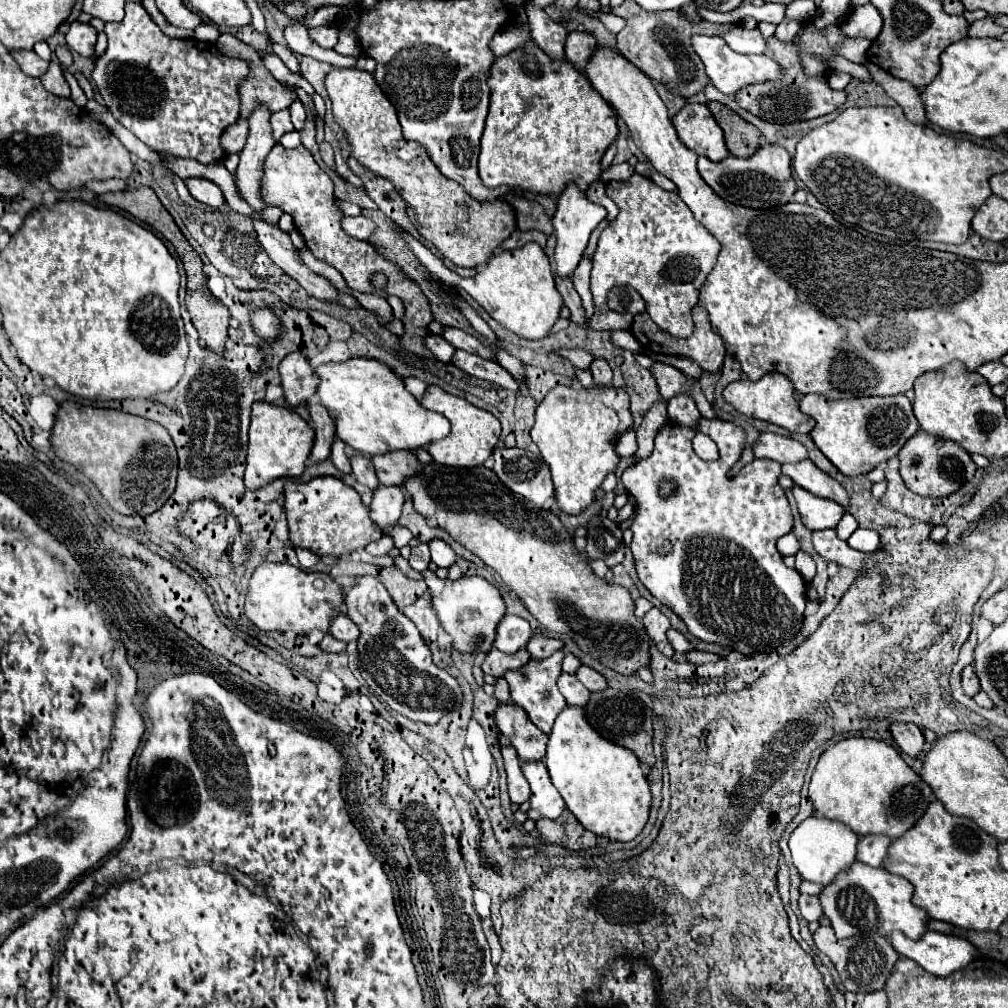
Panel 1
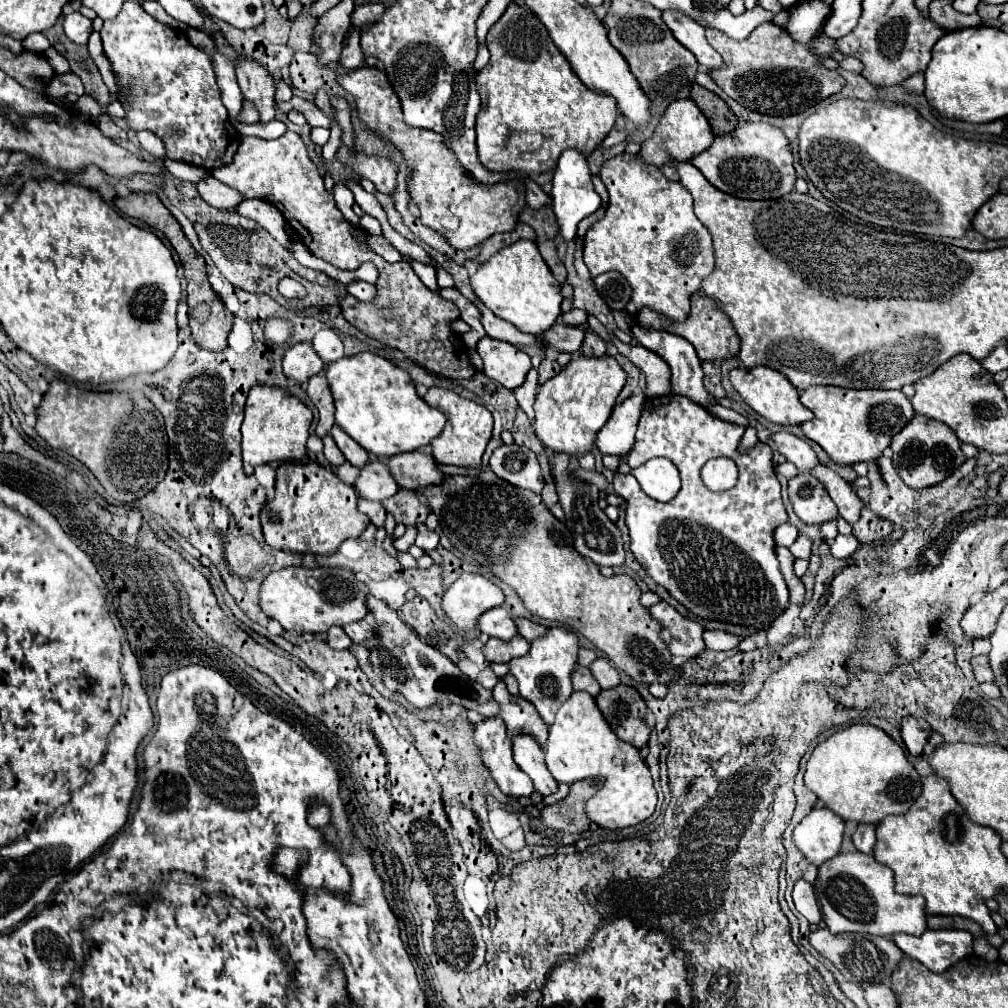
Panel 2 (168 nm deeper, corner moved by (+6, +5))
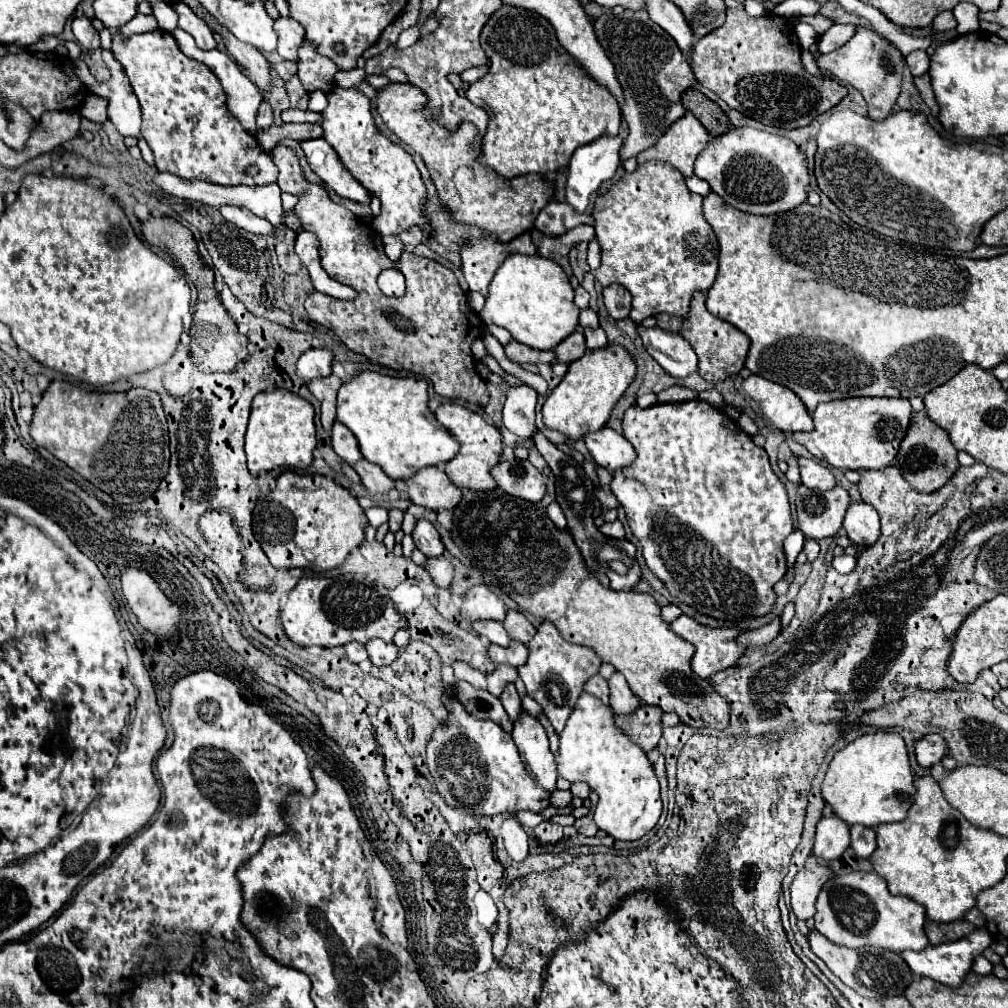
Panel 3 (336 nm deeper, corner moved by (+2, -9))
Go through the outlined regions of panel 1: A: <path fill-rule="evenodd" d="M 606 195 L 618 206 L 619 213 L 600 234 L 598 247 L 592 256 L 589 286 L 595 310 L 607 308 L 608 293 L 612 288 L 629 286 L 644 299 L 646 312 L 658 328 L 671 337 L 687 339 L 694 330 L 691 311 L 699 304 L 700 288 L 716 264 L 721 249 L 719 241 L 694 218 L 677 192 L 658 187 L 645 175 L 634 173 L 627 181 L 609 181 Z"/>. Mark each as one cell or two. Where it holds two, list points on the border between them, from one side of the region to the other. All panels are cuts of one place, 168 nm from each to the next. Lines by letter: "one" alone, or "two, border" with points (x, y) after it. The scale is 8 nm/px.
A: one

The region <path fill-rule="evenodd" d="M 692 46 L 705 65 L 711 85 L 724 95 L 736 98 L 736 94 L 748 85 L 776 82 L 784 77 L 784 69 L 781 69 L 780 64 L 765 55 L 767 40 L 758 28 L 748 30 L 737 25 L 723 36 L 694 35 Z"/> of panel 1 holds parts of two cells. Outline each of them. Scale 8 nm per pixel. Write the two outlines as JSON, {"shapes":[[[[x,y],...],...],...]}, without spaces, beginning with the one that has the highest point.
{"shapes":[[[[737,25],[729,30],[729,33],[724,34],[722,39],[736,53],[745,55],[765,54],[767,48],[767,40],[762,37],[758,28],[748,30],[742,25]]],[[[694,35],[692,36],[692,46],[705,65],[711,85],[714,85],[718,92],[724,93],[724,95],[736,98],[736,94],[748,85],[776,82],[784,77],[784,69],[781,69],[780,64],[777,64],[777,61],[772,60],[771,57],[765,54],[736,53],[722,39],[722,36]]]]}

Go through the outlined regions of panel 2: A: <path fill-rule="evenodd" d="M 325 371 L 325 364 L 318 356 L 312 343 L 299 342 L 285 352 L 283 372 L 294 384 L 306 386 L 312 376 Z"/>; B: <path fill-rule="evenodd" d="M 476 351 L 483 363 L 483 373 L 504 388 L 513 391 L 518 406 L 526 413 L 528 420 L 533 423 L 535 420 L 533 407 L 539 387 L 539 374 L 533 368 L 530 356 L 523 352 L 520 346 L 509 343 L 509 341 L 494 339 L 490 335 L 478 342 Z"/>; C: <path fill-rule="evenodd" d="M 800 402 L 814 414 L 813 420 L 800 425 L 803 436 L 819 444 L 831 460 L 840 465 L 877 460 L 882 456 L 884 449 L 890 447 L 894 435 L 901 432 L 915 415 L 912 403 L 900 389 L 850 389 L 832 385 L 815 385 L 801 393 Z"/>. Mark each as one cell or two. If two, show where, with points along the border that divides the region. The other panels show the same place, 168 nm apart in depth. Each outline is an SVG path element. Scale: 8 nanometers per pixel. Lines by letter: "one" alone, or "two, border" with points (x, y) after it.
A: one
B: two, border (532, 366), (527, 372), (523, 383), (512, 390)
C: one

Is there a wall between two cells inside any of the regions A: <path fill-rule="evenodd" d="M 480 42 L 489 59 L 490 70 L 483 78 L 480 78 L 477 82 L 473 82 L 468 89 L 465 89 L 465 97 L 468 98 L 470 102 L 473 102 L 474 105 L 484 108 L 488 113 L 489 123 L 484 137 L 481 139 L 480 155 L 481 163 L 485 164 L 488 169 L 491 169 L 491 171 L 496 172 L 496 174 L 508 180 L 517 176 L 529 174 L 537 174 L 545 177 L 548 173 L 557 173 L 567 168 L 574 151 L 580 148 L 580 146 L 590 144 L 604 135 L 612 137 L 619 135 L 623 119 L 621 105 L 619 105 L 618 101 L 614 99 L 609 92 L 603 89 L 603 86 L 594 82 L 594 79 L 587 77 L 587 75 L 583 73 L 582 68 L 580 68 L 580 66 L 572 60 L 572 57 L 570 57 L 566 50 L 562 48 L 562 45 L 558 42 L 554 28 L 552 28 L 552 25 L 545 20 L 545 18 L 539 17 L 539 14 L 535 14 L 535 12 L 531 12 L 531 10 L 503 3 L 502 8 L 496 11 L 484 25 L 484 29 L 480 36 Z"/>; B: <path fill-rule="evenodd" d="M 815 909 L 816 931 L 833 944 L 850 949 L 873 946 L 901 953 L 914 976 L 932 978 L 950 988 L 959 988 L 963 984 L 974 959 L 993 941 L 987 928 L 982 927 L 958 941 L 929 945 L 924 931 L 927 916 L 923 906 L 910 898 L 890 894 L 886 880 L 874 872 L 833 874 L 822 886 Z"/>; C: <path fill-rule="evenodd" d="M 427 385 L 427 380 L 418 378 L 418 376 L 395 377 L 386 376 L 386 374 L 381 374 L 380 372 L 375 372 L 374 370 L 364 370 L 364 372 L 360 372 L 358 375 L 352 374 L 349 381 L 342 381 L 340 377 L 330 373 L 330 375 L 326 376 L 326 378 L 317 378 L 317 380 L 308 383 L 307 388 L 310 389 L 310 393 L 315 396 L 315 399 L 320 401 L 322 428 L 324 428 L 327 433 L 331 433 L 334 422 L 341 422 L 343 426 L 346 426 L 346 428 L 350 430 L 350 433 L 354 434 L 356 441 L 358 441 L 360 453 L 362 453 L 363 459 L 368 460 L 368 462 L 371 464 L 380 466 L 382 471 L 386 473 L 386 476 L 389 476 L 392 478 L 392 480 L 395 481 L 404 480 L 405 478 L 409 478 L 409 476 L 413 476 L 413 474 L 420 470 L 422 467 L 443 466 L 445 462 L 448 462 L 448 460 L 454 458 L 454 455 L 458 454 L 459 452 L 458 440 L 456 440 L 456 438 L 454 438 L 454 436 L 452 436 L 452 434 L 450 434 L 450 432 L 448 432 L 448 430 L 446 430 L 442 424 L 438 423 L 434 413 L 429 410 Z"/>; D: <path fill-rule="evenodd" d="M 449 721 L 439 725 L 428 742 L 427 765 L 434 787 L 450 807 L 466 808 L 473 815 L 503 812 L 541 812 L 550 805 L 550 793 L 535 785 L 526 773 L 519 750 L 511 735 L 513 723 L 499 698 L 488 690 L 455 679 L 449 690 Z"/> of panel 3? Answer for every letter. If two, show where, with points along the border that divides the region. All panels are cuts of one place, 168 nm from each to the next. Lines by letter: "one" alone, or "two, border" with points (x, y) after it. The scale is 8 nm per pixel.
A: one
B: two, border (929, 945), (919, 950), (909, 948), (900, 952)
C: two, border (343, 381), (336, 392), (337, 420)
D: two, border (449, 689), (449, 694), (468, 713), (479, 719), (490, 719), (510, 733)

